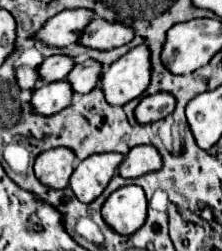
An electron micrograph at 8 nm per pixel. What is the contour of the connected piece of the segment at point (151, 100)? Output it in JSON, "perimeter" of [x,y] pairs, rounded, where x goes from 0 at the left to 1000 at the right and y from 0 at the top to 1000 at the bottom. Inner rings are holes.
{"perimeter":[[[698,371],[662,378],[608,434],[608,466],[626,490],[689,490],[716,474],[743,474],[788,434],[788,386],[752,371]]]}

